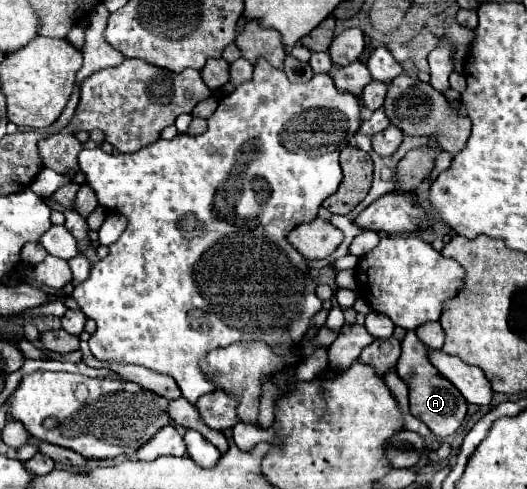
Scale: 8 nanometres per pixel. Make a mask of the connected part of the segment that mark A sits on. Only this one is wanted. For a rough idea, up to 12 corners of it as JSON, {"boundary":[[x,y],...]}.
{"boundary":[[413,331],[397,375],[409,411],[447,437],[465,419],[463,395],[429,363]]}

